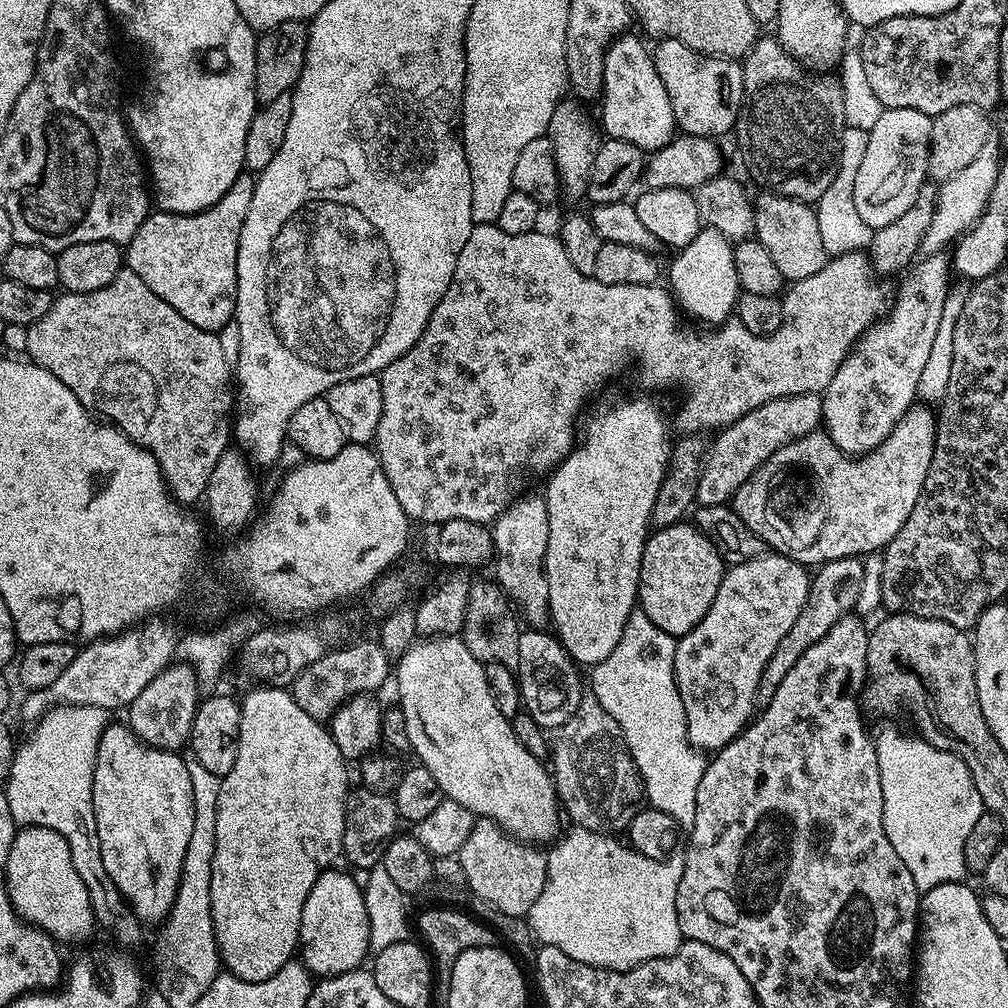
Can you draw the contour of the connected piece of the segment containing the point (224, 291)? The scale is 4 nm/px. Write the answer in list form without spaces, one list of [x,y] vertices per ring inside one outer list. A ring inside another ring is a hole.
[[[242,171],[214,206],[194,214],[153,211],[126,245],[129,270],[138,274],[162,302],[170,302],[186,322],[194,322],[194,326],[207,332],[219,333],[233,323],[238,242],[255,189],[256,176]]]

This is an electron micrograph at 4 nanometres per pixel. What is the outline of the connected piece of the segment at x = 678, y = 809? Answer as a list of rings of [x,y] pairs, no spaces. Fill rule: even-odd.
[[[633,610],[626,626],[622,630],[622,638],[614,650],[610,650],[610,658],[602,658],[591,669],[591,695],[596,696],[602,709],[620,724],[626,746],[634,758],[644,780],[644,794],[647,803],[657,812],[665,812],[677,822],[691,818],[696,809],[698,798],[698,782],[702,782],[702,774],[706,767],[706,756],[699,748],[688,741],[686,712],[682,706],[682,698],[678,694],[678,686],[674,678],[674,654],[677,637],[666,634],[666,630],[658,630],[650,618],[639,610]]]

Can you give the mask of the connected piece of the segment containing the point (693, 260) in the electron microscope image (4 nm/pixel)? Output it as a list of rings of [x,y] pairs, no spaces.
[[[704,226],[694,242],[690,242],[685,248],[679,249],[672,260],[672,265],[667,265],[666,281],[681,313],[685,317],[693,316],[696,320],[701,320],[704,326],[719,326],[733,315],[736,299],[740,297],[740,283],[738,282],[738,270],[734,270],[734,254],[732,253],[734,244],[728,237],[718,230]]]

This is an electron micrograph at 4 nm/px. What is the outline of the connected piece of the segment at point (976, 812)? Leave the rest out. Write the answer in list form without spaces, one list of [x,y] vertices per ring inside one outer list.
[[[884,732],[876,740],[886,838],[890,838],[890,846],[894,846],[894,851],[898,858],[902,858],[906,870],[914,874],[916,889],[922,894],[934,886],[959,884],[969,875],[964,857],[966,837],[970,835],[974,822],[978,822],[978,818],[986,811],[966,762],[962,762],[962,758],[954,754],[941,752],[931,746],[925,749],[925,752],[908,752],[907,738],[895,736],[892,732]]]

